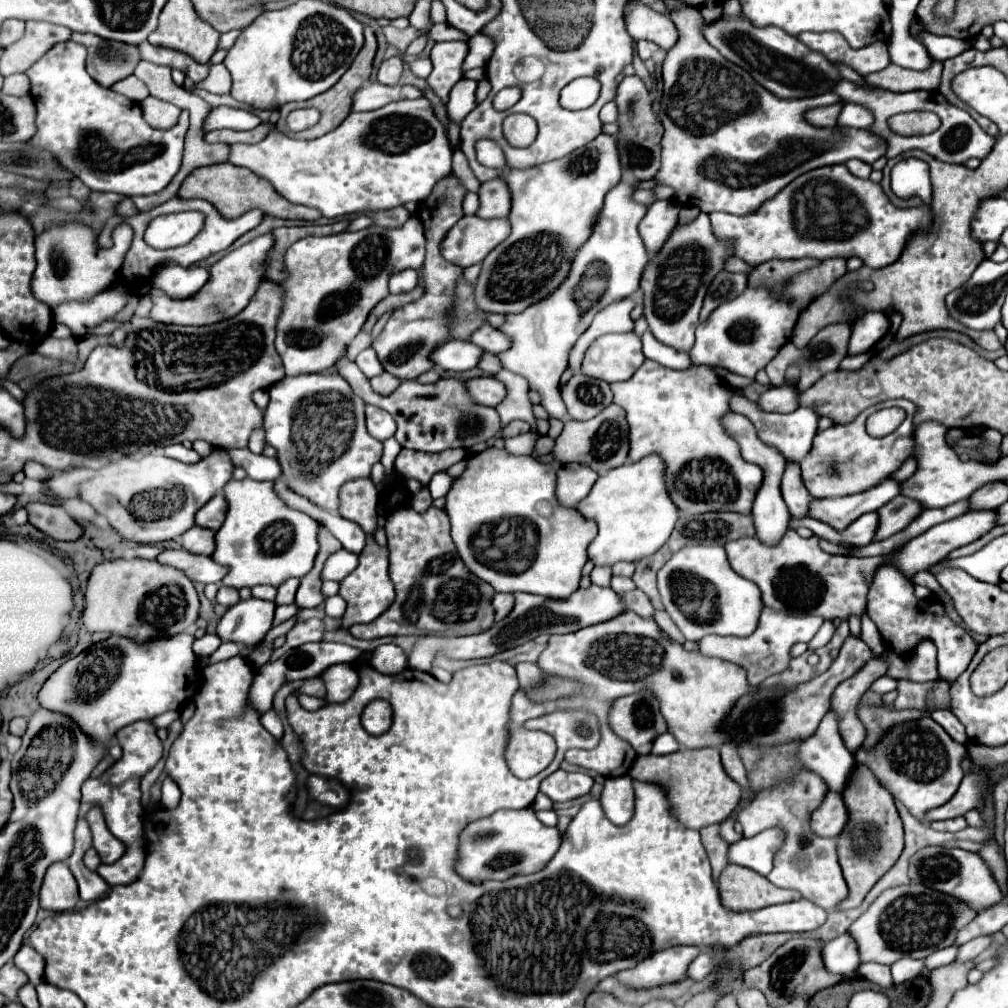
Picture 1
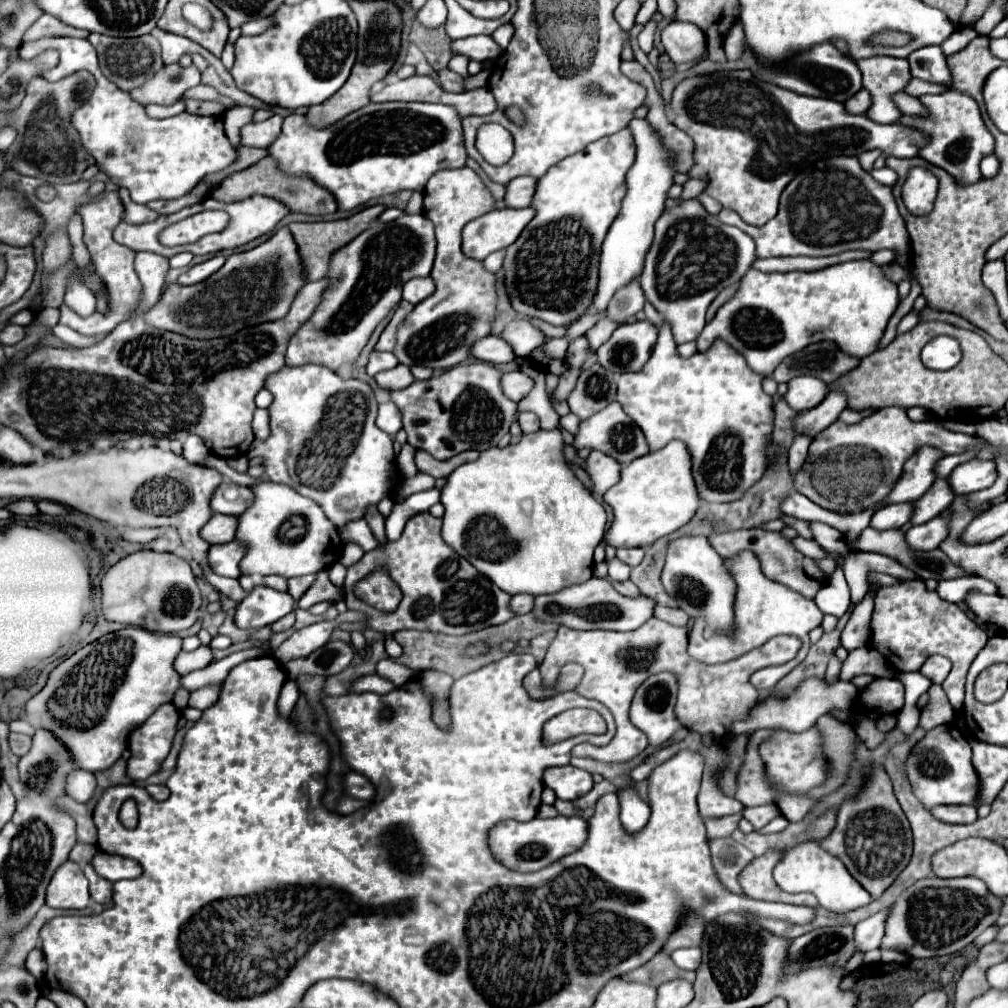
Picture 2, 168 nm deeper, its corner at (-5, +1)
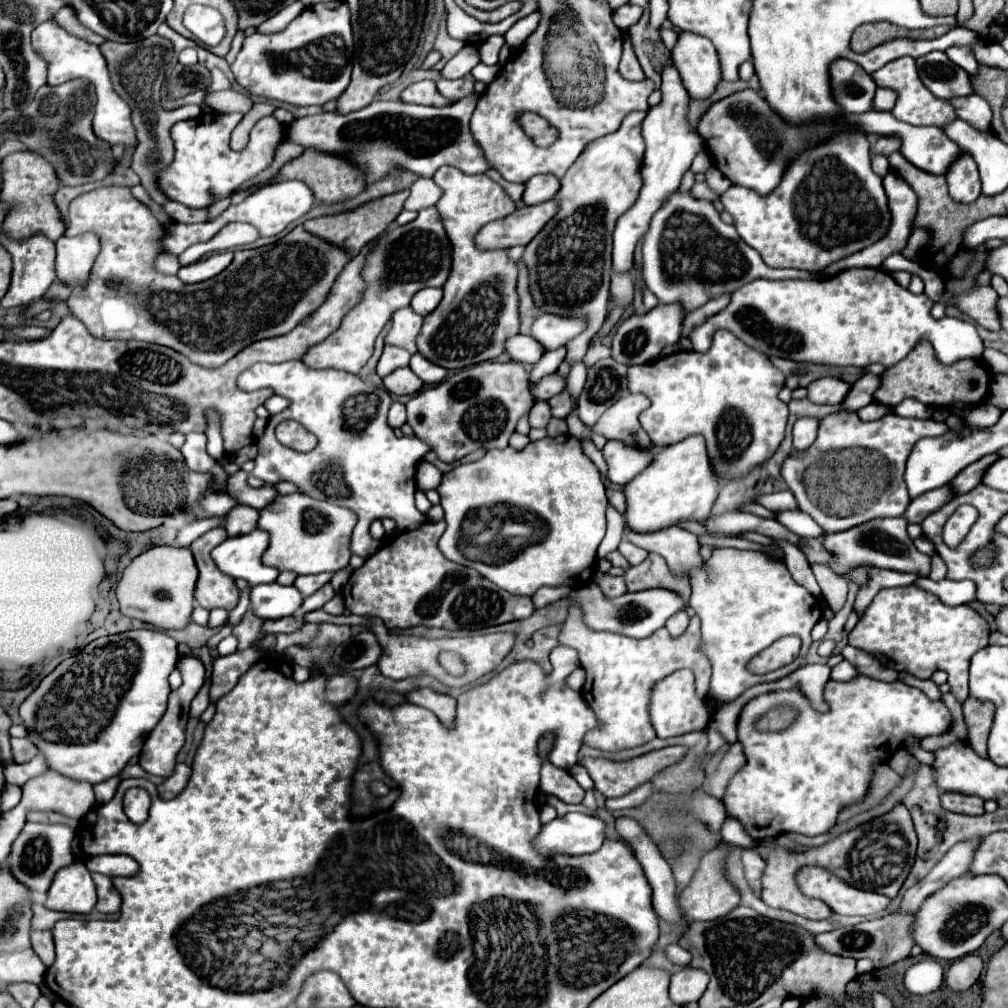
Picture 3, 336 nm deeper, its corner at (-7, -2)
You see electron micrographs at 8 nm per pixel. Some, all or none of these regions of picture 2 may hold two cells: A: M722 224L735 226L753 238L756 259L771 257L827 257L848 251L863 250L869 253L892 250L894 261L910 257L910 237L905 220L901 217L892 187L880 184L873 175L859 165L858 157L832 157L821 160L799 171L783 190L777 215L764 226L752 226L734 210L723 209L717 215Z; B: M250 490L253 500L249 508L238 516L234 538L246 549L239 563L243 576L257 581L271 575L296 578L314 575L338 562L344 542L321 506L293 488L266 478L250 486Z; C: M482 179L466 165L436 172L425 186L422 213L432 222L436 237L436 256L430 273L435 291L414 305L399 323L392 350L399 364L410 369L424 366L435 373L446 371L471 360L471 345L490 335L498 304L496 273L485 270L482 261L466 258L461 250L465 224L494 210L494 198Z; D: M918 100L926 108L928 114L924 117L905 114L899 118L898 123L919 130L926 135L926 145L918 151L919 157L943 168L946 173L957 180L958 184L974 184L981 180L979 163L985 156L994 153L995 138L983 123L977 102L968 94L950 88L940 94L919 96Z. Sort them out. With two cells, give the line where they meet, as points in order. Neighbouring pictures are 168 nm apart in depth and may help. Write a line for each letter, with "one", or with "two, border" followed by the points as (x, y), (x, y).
A: one
B: one
C: one
D: one

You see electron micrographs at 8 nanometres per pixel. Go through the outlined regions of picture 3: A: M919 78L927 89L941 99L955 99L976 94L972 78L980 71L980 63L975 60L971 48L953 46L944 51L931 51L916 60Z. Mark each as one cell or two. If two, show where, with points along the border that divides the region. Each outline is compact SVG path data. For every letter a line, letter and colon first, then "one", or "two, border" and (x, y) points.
A: two, border (945, 52), (952, 62), (963, 68), (972, 77)

